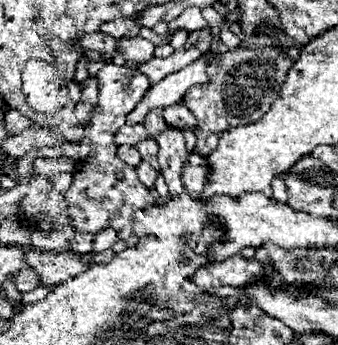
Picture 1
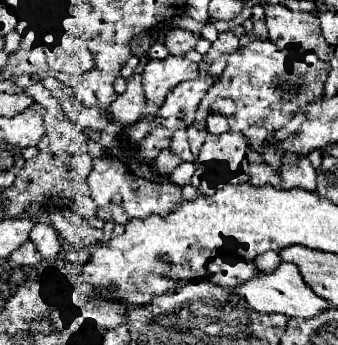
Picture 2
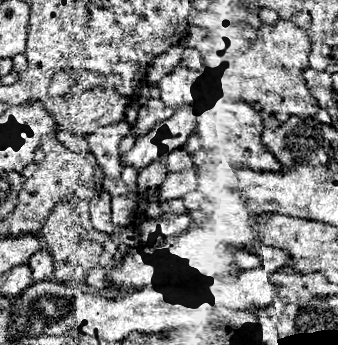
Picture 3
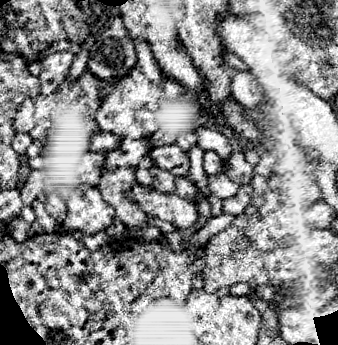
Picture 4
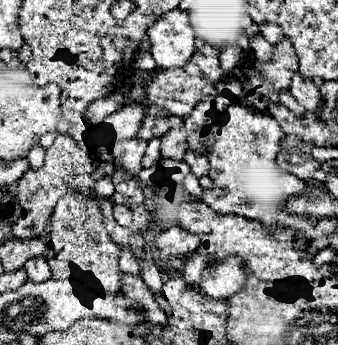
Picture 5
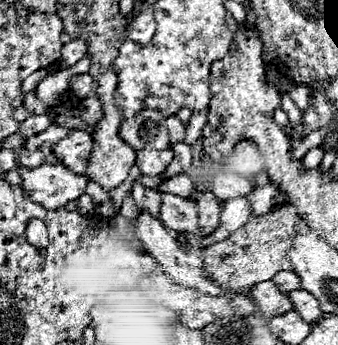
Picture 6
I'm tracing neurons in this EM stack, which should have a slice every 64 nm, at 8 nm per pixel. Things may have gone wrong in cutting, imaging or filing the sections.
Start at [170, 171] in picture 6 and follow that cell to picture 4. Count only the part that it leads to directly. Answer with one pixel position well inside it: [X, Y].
[185, 140]

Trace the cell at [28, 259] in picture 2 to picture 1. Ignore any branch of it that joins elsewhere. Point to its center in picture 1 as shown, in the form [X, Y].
[27, 280]

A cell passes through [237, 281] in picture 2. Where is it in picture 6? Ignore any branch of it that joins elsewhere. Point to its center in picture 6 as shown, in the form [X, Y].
[247, 160]

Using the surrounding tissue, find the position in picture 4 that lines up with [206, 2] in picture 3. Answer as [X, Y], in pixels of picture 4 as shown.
[25, 216]

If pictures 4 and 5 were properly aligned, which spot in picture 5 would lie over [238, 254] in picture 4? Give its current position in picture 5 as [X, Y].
[69, 177]

